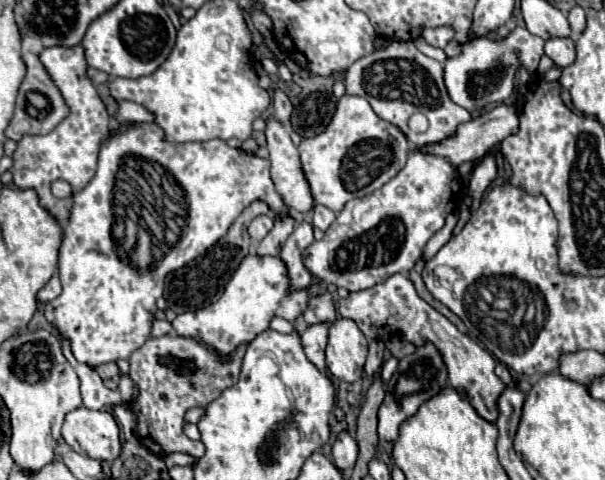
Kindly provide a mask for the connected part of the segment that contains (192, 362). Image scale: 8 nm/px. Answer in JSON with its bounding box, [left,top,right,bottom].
[129,335,247,459]

